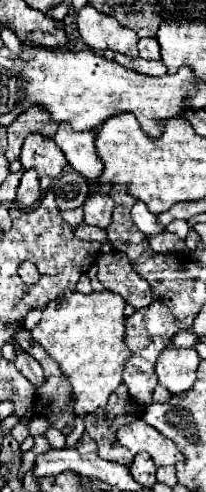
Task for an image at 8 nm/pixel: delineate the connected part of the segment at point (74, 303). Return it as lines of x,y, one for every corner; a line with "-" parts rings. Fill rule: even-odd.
65,290
57,300
47,304
41,322
31,330
33,340
37,340
65,372
73,388
77,416
91,414
105,406
107,398
123,382
123,368
133,356
125,346
123,308
125,300
111,290
91,292
87,296

